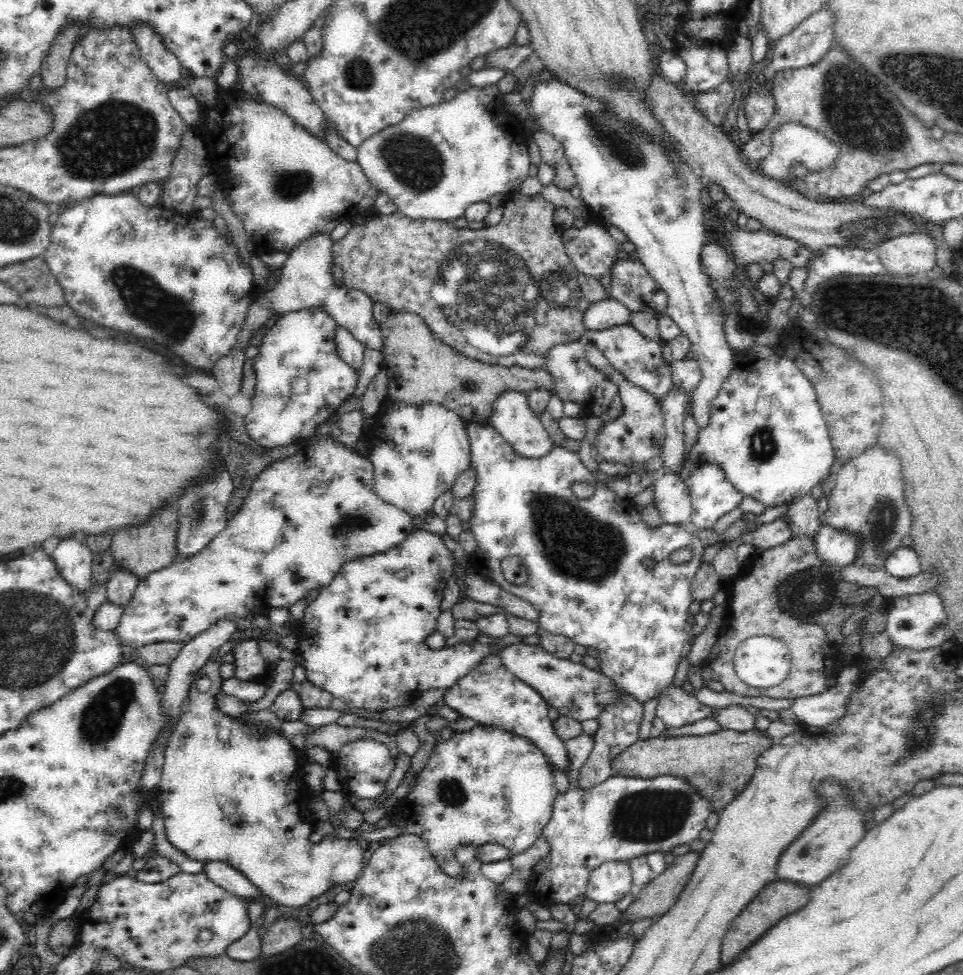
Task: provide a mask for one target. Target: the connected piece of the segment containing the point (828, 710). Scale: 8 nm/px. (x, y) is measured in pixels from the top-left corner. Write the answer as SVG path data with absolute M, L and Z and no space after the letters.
M847 665L836 674L836 684L822 694L793 699L792 711L799 720L799 726L825 727L848 712L847 698L853 694L861 678L861 669Z

